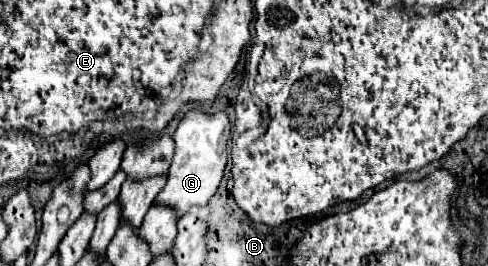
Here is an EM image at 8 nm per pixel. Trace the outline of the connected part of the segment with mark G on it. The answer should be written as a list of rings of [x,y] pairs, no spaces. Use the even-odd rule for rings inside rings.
[[[202,109],[186,111],[174,133],[176,153],[170,165],[168,181],[166,187],[160,191],[160,195],[156,197],[156,201],[174,207],[178,211],[178,217],[182,217],[192,205],[208,203],[224,177],[228,161],[228,151],[226,151],[228,137],[230,137],[230,119],[226,111],[218,113]]]

